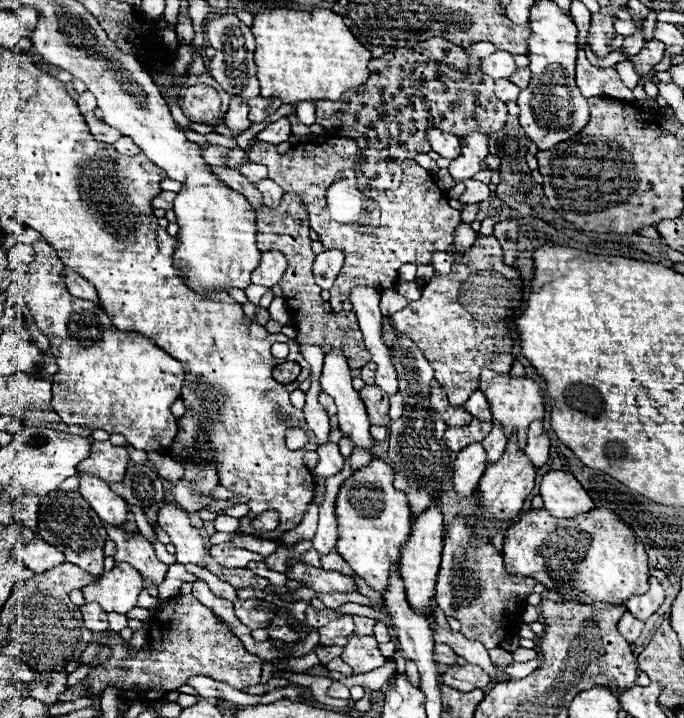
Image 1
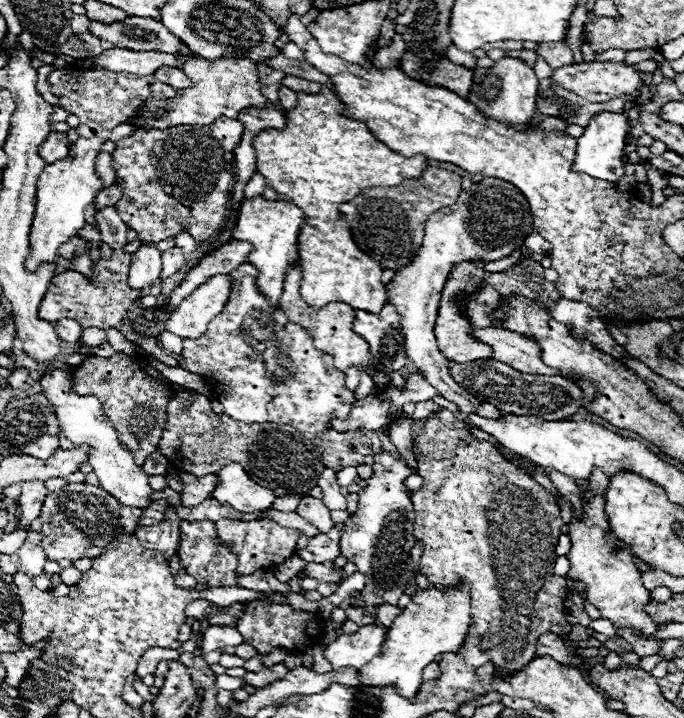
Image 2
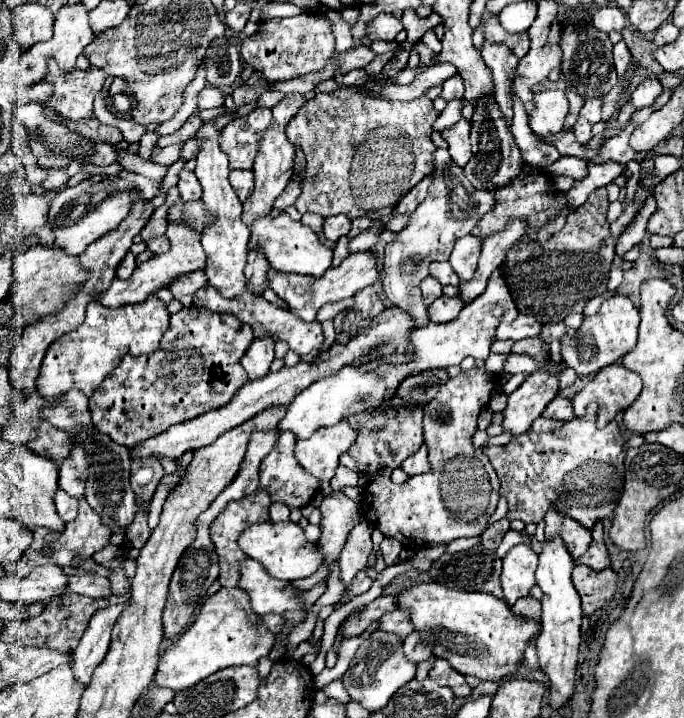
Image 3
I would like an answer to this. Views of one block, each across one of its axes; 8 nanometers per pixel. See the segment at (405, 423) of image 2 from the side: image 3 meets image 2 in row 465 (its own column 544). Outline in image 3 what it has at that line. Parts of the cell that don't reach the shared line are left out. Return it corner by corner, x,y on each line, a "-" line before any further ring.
556,396
552,400
552,404
548,404
548,408
544,408
542,412
544,418
554,418
554,420
572,420
574,418
574,410
572,410
572,402

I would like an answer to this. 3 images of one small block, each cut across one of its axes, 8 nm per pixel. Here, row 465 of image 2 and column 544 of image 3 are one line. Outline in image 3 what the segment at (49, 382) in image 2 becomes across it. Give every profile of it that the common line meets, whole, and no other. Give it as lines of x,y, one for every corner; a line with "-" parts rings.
542,90
534,96
534,112
530,114
530,128
538,136
550,136
564,128
568,116
566,90

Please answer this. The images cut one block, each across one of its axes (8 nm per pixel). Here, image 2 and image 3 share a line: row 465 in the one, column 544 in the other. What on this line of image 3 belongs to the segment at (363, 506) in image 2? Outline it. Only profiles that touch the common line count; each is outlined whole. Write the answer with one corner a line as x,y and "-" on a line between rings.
530,374
522,386
508,396
508,404
502,410
502,428
512,436
528,432
532,422
542,414
546,404
558,394
558,376
554,374

